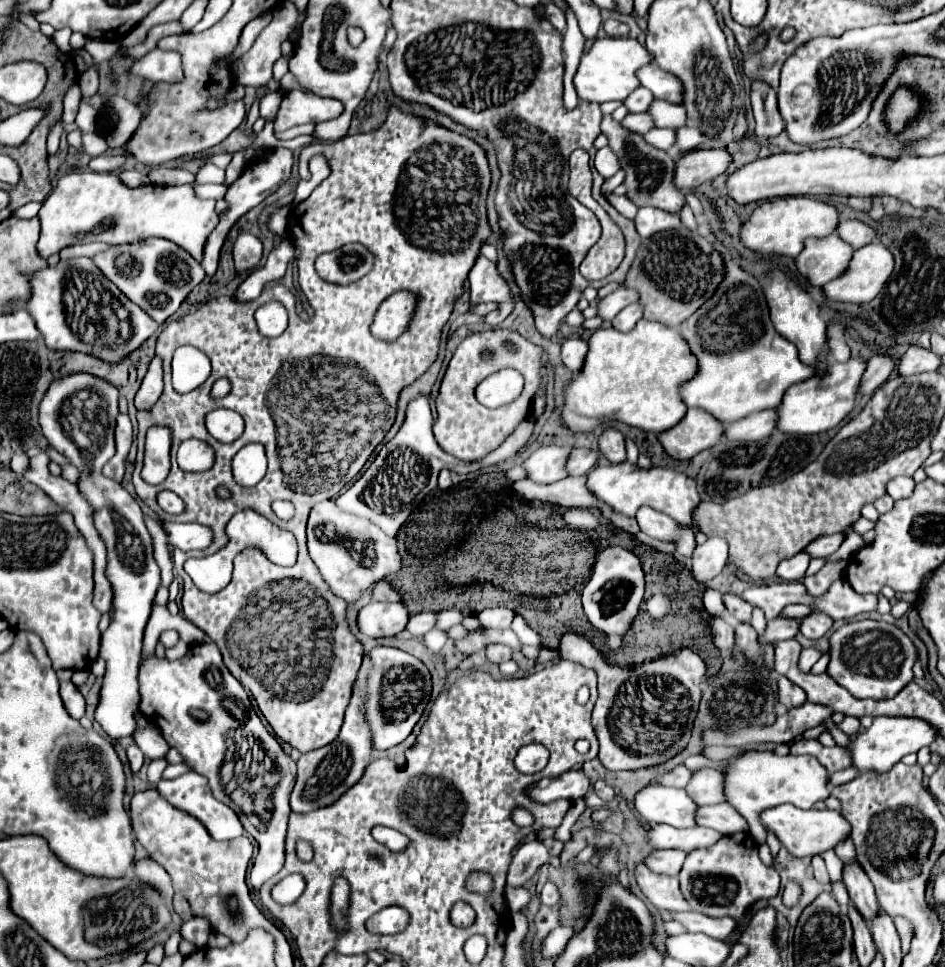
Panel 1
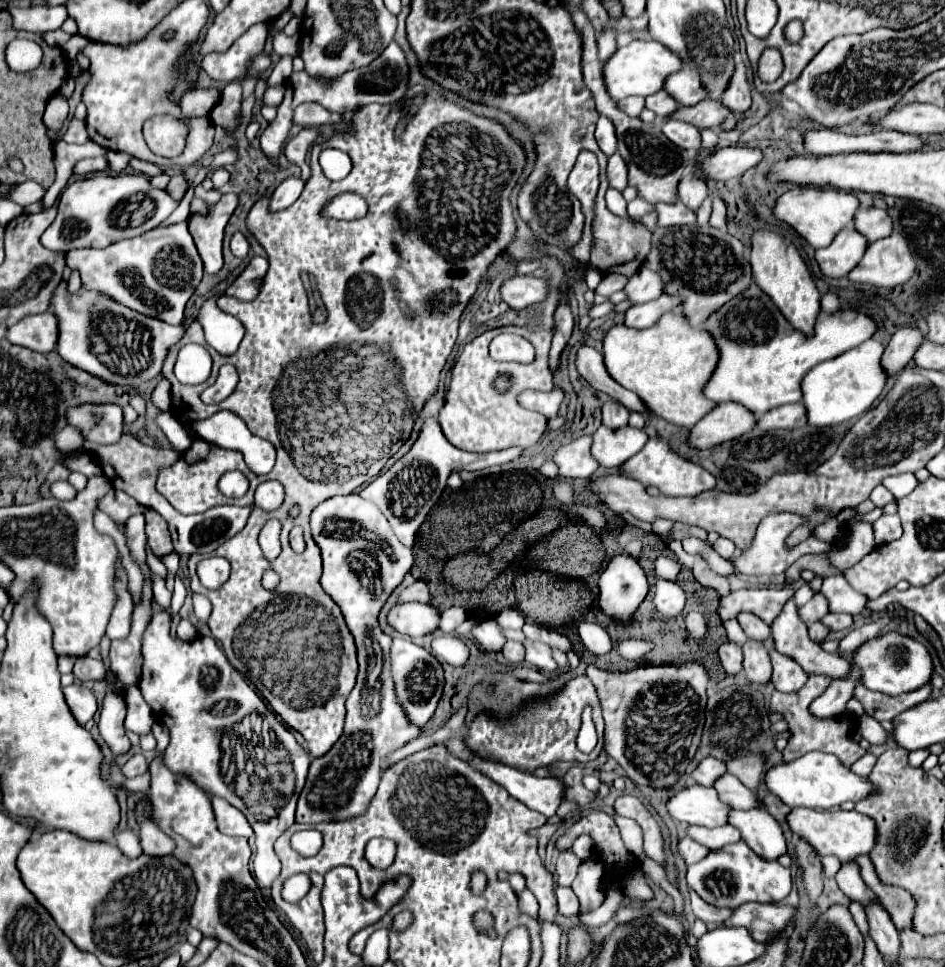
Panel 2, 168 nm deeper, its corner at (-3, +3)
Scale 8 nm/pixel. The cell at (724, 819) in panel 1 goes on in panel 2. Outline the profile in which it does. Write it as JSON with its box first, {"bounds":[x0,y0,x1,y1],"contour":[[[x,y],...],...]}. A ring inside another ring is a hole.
{"bounds":[729,811,787,859],"contour":[[[729,811],[729,825],[741,831],[745,843],[763,859],[777,859],[787,851],[779,823],[767,811]]]}

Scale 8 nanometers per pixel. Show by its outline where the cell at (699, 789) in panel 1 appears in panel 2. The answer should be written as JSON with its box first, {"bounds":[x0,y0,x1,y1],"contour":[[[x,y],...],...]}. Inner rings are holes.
{"bounds":[713,773,757,809],"contour":[[[725,773],[721,775],[721,779],[717,779],[717,783],[713,785],[719,799],[729,803],[731,809],[753,809],[757,807],[755,803],[755,795],[733,775]]]}

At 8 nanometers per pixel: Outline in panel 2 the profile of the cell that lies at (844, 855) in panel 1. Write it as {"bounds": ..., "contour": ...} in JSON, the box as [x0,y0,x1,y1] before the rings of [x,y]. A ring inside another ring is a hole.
{"bounds":[855,855,913,929],"contour":[[[867,855],[857,857],[855,863],[861,869],[861,877],[867,883],[867,887],[879,897],[881,905],[889,911],[893,923],[897,929],[905,929],[911,927],[911,915],[913,915],[913,899],[907,891],[897,889],[897,887],[887,887],[877,879],[875,867],[871,863],[871,859]]]}

